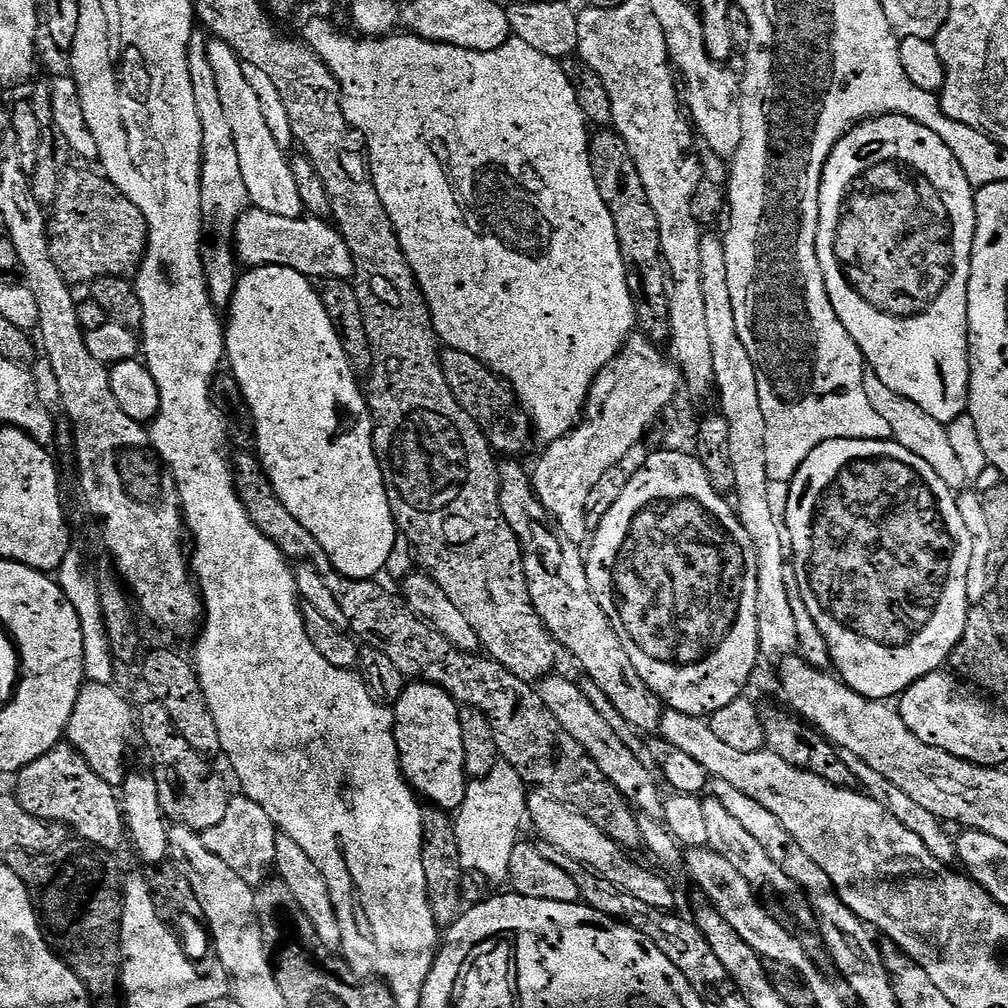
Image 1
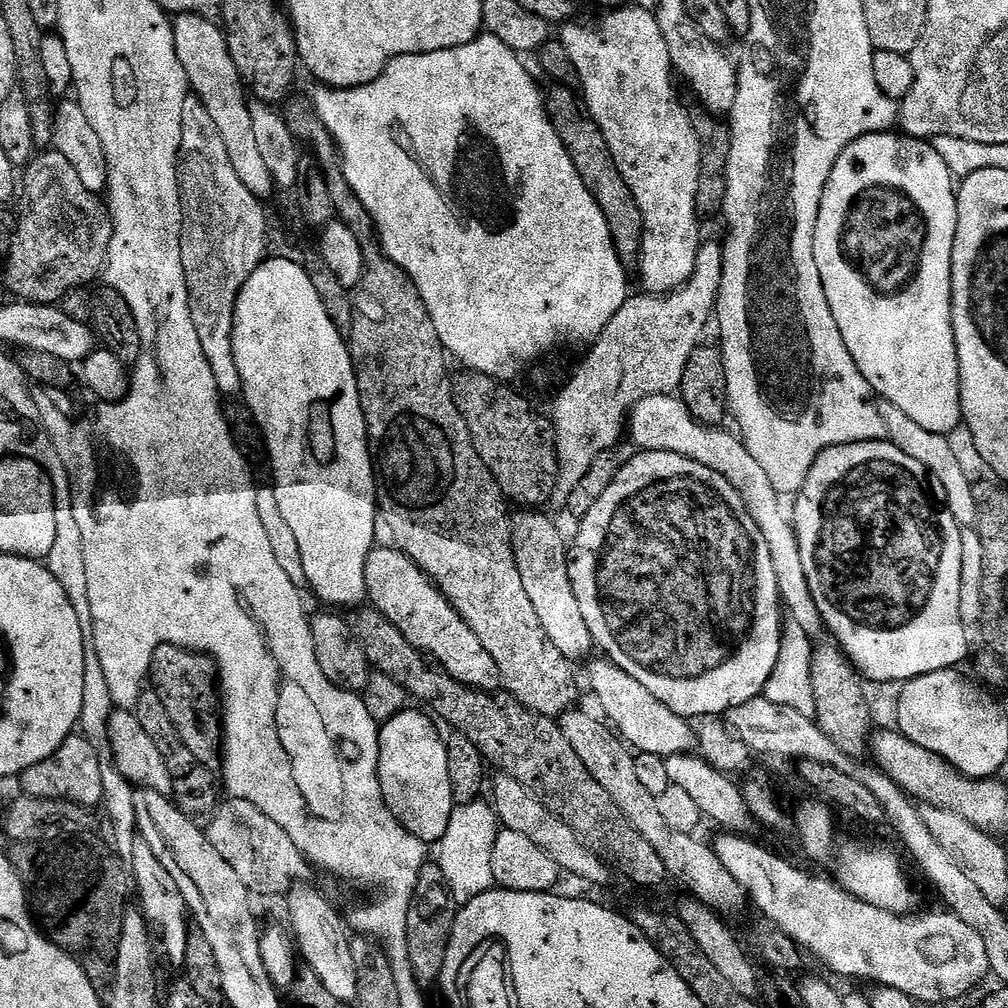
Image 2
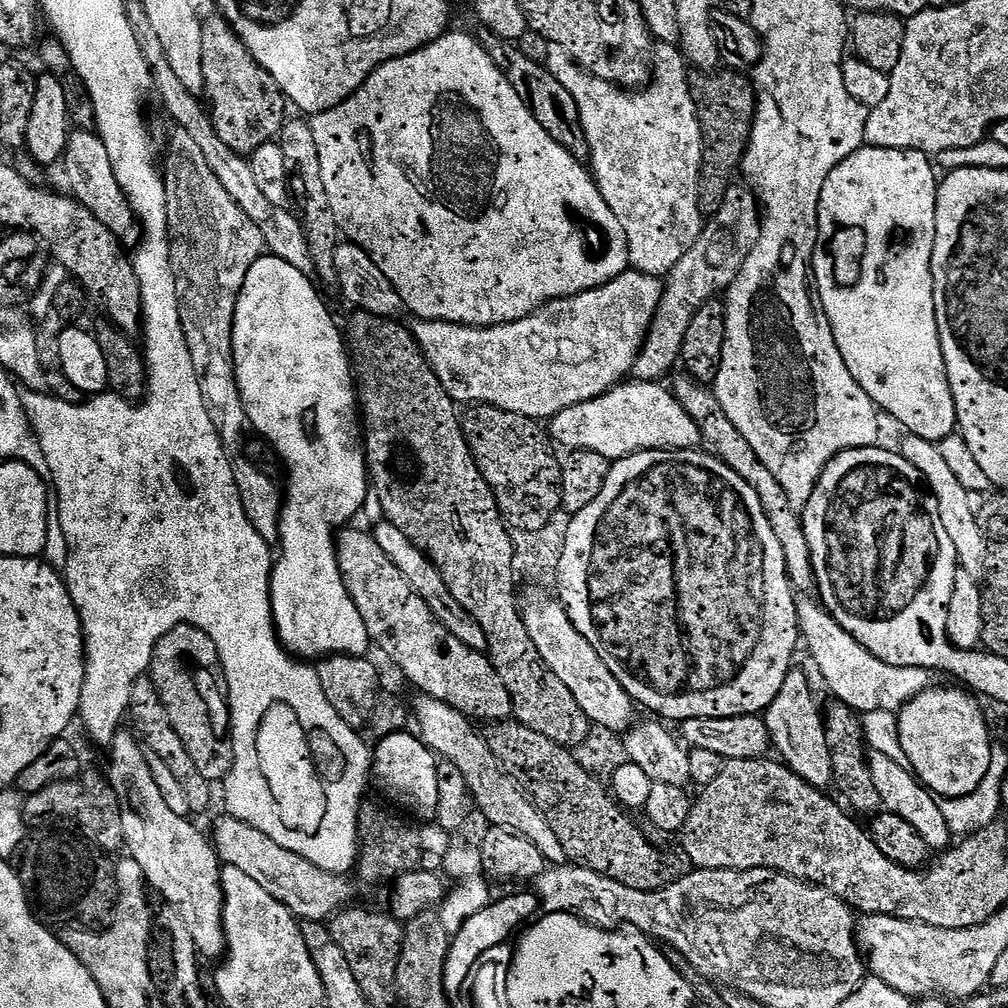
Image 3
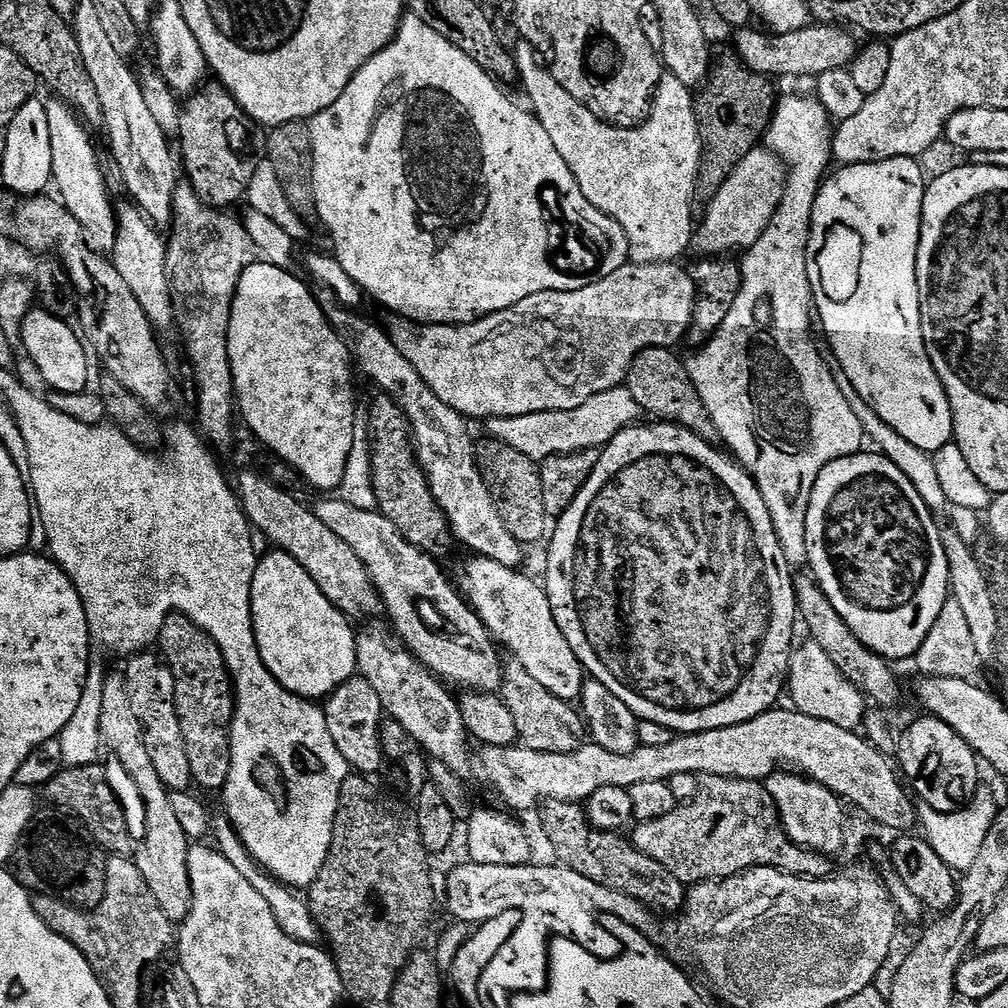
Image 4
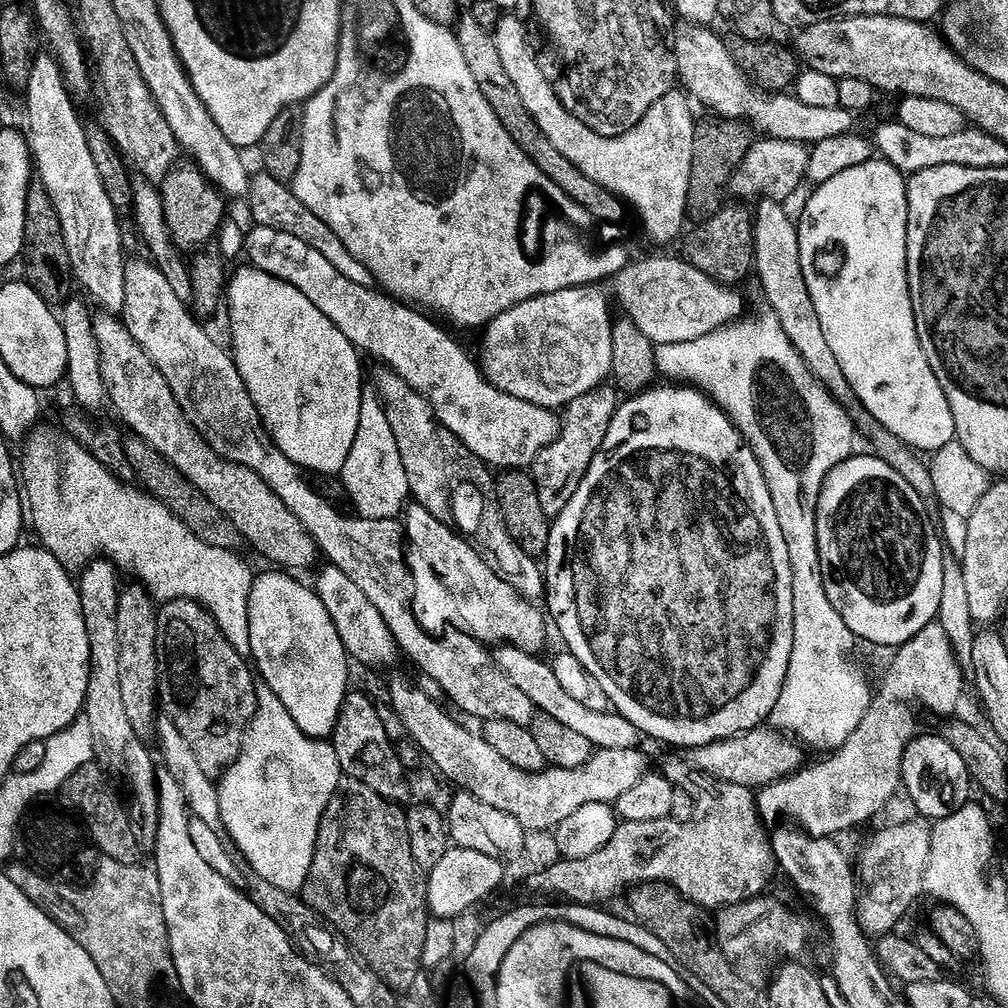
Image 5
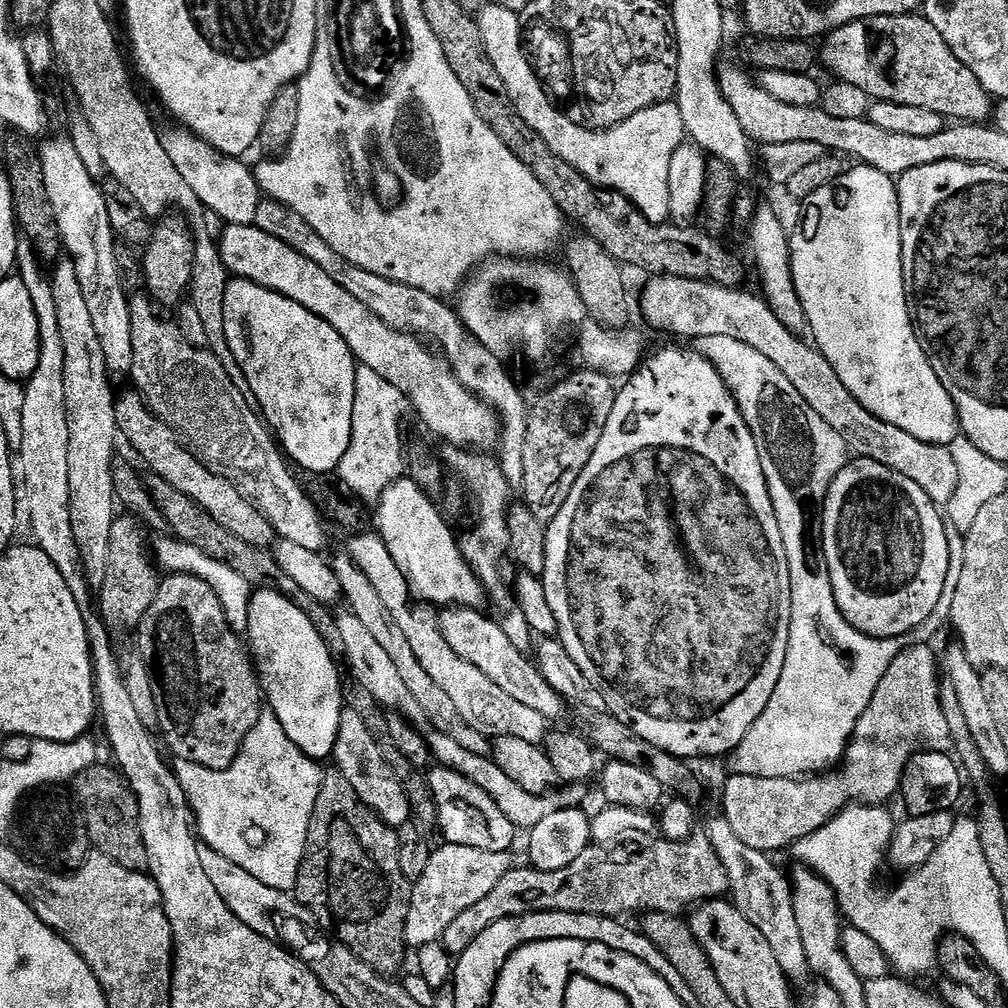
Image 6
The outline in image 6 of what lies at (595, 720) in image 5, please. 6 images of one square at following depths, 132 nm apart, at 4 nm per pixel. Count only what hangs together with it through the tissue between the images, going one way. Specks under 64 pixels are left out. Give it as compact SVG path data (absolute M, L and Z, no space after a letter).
M459 606L441 612L444 613L438 621L440 634L450 644L450 650L458 654L458 658L470 662L470 666L478 666L478 670L482 670L482 674L486 674L494 686L502 686L510 698L530 706L530 710L538 710L545 720L555 722L563 714L566 700L546 682L537 665L531 659L528 661L529 657L519 652L510 638L506 638L506 630L502 630L502 626L491 615L483 616L483 611Z

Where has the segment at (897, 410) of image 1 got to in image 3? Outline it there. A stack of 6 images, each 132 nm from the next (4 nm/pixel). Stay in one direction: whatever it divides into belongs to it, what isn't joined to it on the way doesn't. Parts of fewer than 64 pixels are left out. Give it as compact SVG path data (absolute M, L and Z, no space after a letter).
M908 434L905 440L898 445L898 451L910 466L914 466L924 477L925 485L932 496L938 502L938 514L942 518L942 526L946 526L946 534L950 534L950 542L954 542L954 550L959 567L971 574L980 574L984 571L984 559L986 558L986 542L982 538L982 530L978 530L974 504L971 504L970 493L954 478L954 473L942 458L939 443L918 438Z

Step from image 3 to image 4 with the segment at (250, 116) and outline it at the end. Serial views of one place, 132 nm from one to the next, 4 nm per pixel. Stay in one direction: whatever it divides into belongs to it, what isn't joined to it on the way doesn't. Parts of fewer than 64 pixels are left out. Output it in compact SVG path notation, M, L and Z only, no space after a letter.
M219 82L205 83L203 87L201 87L199 91L197 91L189 100L192 101L190 101L189 104L185 103L180 113L180 130L178 133L178 139L180 139L180 148L178 144L178 156L182 161L183 175L184 172L186 175L188 175L185 176L187 183L192 185L192 189L198 194L198 198L202 198L202 202L204 204L208 204L212 208L219 208L221 210L231 209L231 204L236 204L239 202L239 200L241 203L241 201L247 197L248 187L250 186L250 178L254 178L254 170L258 170L261 160L265 159L268 151L268 141L266 139L265 129L261 127L261 125L257 124L256 121L247 116L243 110L241 110L239 102L236 101L236 99L231 96L228 91L226 91L223 84Z

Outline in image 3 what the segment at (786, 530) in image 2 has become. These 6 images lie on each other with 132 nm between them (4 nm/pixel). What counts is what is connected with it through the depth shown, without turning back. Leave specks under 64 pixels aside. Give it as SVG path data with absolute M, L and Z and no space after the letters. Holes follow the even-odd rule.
M621 382L616 387L605 392L604 395L594 398L590 402L582 402L578 406L570 406L570 410L562 410L556 416L553 416L550 421L550 436L557 445L558 443L564 447L564 450L579 450L581 452L593 452L594 454L602 454L609 462L615 462L626 458L627 456L633 456L636 452L655 452L657 450L671 450L673 452L687 452L689 450L696 450L701 447L702 441L700 438L700 431L698 426L688 414L686 410L682 410L682 406L677 402L675 396L672 395L671 391L663 383L660 382ZM810 598L796 602L796 622L806 647L807 655L818 662L829 693L857 714L868 711L899 713L918 694L933 687L931 668L914 666L890 666L882 658L874 658L849 632L842 630L838 622L819 603Z

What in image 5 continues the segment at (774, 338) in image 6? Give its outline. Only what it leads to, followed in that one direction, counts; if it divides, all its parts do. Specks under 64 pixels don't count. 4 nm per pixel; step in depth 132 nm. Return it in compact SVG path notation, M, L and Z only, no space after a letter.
M652 256L637 264L635 261L614 278L616 300L624 307L623 315L657 346L694 342L694 338L716 332L738 320L744 306L739 291L716 284L701 270L688 265L683 258L675 258Z

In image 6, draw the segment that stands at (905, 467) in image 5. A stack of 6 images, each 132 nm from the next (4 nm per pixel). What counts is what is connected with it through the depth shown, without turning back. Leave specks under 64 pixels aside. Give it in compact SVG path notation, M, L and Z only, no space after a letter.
M759 205L748 225L750 246L756 264L756 270L762 286L761 293L771 306L775 317L791 332L801 333L807 327L805 310L798 298L792 272L792 247L788 230L785 230L779 216L770 206Z

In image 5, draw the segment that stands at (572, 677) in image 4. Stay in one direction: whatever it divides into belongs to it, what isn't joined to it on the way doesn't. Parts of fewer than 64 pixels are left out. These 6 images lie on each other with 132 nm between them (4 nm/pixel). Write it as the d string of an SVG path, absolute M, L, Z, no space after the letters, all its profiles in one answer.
M412 502L407 505L406 517L406 559L408 568L412 571L412 578L417 589L420 588L428 596L433 596L444 607L444 612L452 616L452 620L461 629L465 636L472 636L485 646L507 646L517 648L523 652L533 654L543 653L544 639L548 632L544 629L546 616L543 611L536 609L537 605L528 600L506 582L490 570L490 566L476 552L475 548L456 531L455 528L438 522L430 510L426 510L421 504Z

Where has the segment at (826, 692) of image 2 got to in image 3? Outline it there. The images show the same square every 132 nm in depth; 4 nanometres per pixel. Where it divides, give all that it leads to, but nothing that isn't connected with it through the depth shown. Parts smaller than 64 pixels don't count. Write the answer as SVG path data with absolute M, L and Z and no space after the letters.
M836 700L825 707L822 721L826 744L831 752L833 789L838 790L845 800L843 800L843 803L855 815L877 815L881 811L883 804L881 795L877 793L872 771L869 770L861 717L853 712L851 708Z

